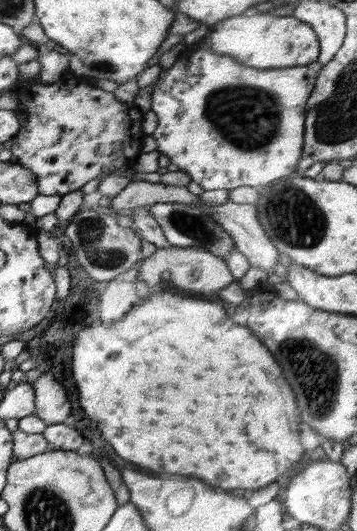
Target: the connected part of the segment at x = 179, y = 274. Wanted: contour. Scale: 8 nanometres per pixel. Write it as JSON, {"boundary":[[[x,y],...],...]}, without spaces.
{"boundary":[[[160,248],[151,256],[141,259],[139,274],[137,278],[147,283],[154,289],[159,288],[162,278],[162,272],[170,272],[175,286],[185,291],[202,293],[209,295],[210,293],[218,293],[226,286],[234,281],[231,271],[228,269],[227,263],[213,253],[206,252],[199,248]]]}

